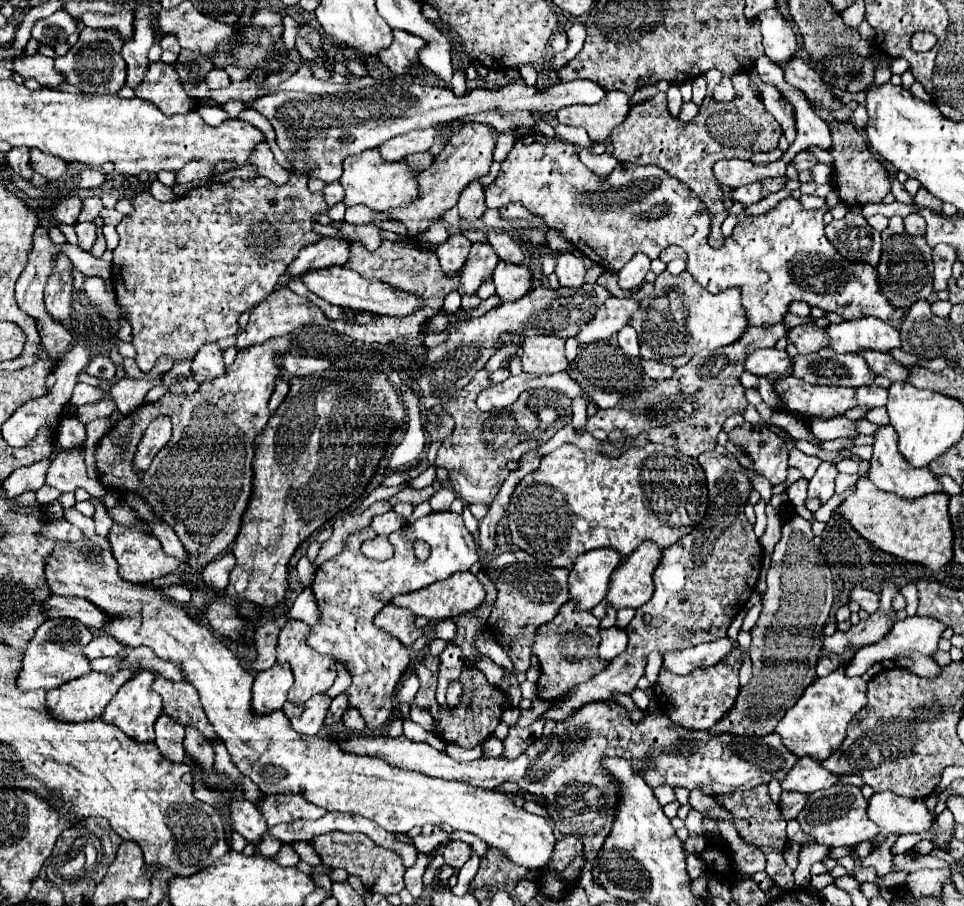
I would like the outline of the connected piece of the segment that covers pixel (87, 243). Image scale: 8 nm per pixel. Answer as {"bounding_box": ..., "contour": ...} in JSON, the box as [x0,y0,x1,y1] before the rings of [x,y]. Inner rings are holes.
{"bounding_box":[74,222,97,251],"contour":[[[94,222],[78,223],[74,229],[79,239],[78,246],[85,251],[90,251],[96,239],[97,227]]]}

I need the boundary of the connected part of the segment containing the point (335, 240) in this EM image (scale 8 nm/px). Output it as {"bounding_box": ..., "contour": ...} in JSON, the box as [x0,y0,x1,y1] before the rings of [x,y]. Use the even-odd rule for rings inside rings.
{"bounding_box":[288,234,352,278],"contour":[[[338,234],[322,236],[316,244],[308,244],[308,248],[300,250],[298,258],[288,268],[288,276],[298,278],[308,270],[346,264],[350,260],[350,246],[352,246],[352,240],[346,240]]]}

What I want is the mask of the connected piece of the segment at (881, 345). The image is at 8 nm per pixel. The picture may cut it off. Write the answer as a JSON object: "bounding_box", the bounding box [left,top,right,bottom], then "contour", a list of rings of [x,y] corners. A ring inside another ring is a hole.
{"bounding_box":[826,316,900,354],"contour":[[[872,316],[830,324],[826,332],[830,336],[830,348],[838,354],[856,354],[862,350],[878,350],[890,354],[892,350],[900,348],[898,328]]]}

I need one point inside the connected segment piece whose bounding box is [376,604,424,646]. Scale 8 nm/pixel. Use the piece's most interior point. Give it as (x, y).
(399, 622)

